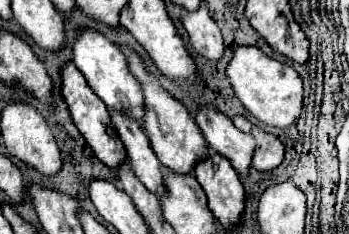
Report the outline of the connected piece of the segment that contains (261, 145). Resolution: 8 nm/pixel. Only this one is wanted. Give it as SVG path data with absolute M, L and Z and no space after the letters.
M234 116L232 118L234 126L242 132L248 132L256 138L256 150L254 150L254 162L252 166L260 172L268 172L274 170L276 166L282 164L284 160L284 144L274 136L274 134L266 134L262 128L254 126L248 118L244 116Z

